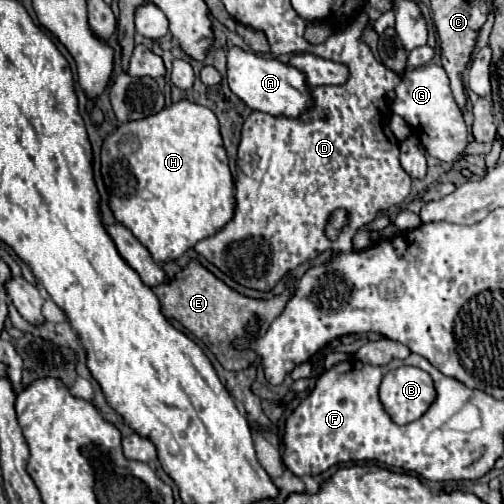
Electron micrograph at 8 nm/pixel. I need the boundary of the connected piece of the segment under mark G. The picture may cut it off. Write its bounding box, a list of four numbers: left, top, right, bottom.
[393,63,469,163]

